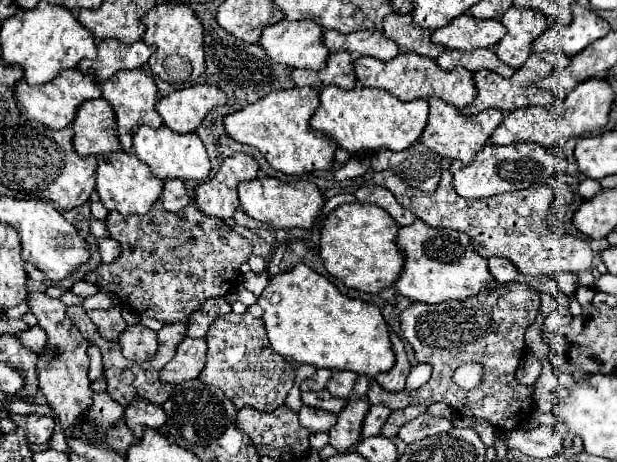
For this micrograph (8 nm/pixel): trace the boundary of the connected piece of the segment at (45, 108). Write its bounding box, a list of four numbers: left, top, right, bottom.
[16,69,102,129]

